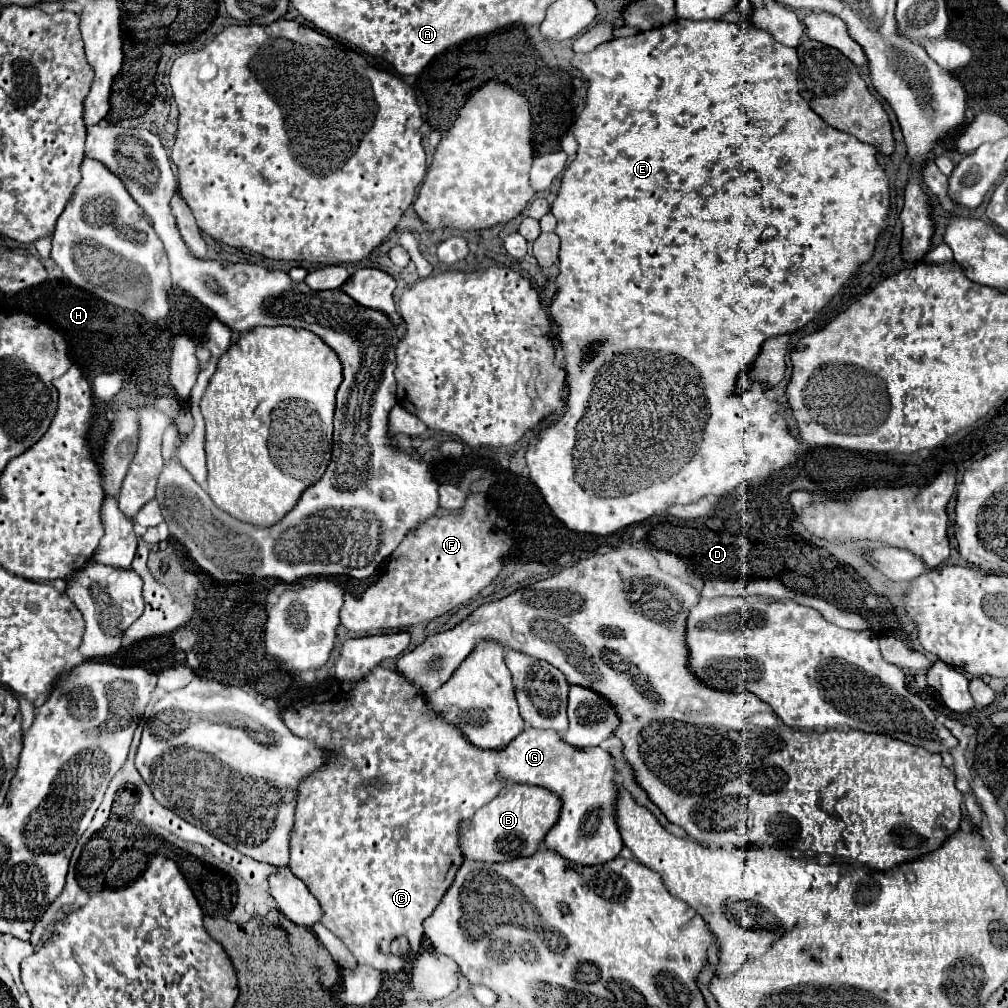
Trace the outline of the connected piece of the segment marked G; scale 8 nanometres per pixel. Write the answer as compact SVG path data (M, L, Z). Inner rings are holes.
M529 726L499 750L497 774L501 780L533 782L559 796L561 814L555 826L547 832L547 848L579 866L603 864L619 856L623 838L619 834L619 824L615 822L615 802L619 796L619 786L615 782L617 770L613 756L605 748L567 746L563 734Z

